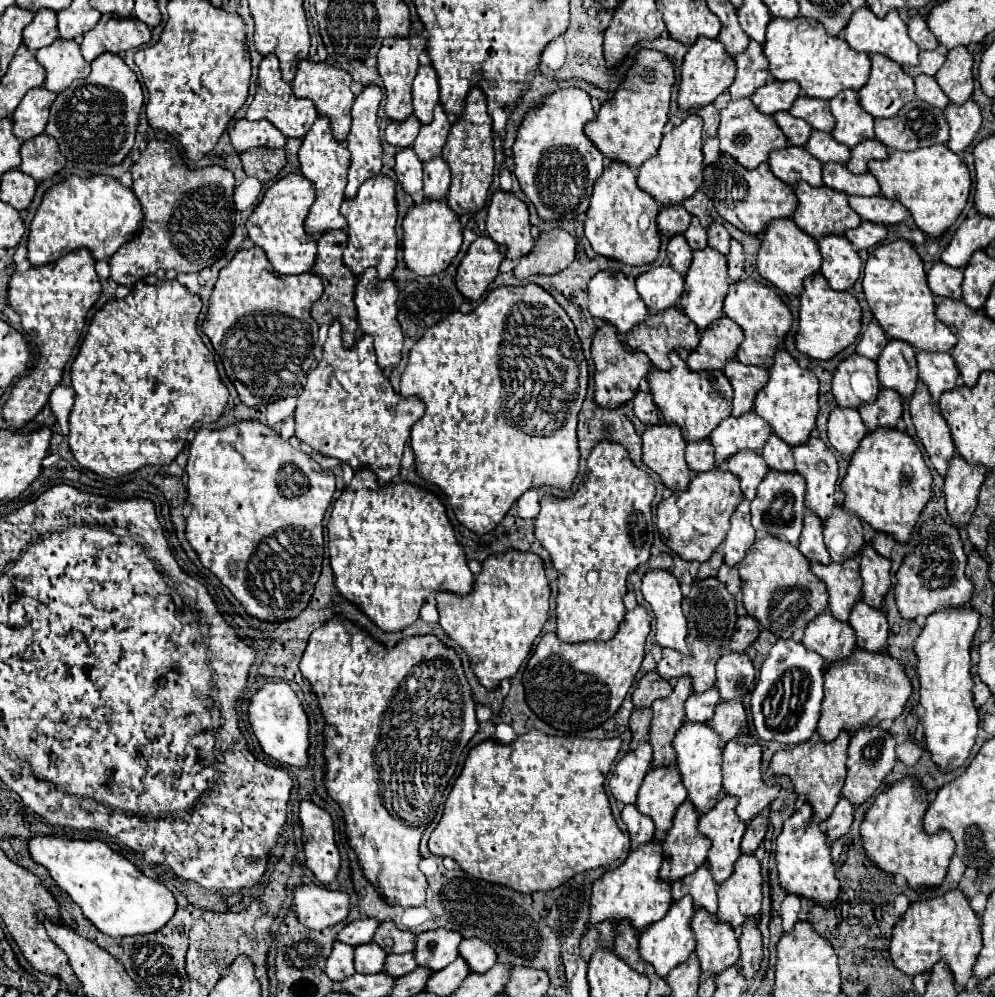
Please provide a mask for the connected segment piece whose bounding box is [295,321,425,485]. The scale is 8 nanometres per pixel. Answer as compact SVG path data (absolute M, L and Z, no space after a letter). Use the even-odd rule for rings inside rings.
M335 321L329 327L323 359L317 369L307 375L303 393L297 399L295 435L313 451L325 457L335 457L337 461L347 463L353 471L359 471L363 465L369 467L377 475L377 483L387 485L399 475L411 427L423 413L425 405L421 399L403 399L393 391L375 361L373 339L363 335L351 349L345 349L341 345L341 325Z

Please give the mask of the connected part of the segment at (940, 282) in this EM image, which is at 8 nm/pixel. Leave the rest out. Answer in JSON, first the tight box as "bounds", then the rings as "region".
{"bounds":[927,261,963,299],"region":[[[943,261],[935,263],[927,273],[929,287],[933,295],[947,297],[947,299],[961,299],[961,283],[963,283],[963,269],[953,269]]]}

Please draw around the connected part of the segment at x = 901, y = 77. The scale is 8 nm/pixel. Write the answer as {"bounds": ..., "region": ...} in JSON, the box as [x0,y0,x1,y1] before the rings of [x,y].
{"bounds":[859,55,915,119],"region":[[[873,55],[871,57],[871,77],[865,83],[865,87],[859,91],[859,101],[861,107],[875,119],[883,119],[883,117],[893,117],[897,115],[897,111],[907,105],[909,101],[915,99],[915,85],[913,79],[893,61],[889,61],[887,57],[881,55]]]}

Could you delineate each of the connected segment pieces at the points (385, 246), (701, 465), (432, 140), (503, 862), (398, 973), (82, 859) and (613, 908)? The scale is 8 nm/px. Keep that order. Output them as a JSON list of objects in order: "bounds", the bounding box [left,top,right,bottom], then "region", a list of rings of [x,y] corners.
[{"bounds":[341,175,397,279],"region":[[[385,175],[367,179],[355,199],[347,199],[341,205],[341,215],[347,219],[347,247],[343,253],[345,265],[355,277],[361,277],[367,267],[377,269],[377,279],[389,279],[395,269],[397,255],[397,203],[395,203],[395,181]]]},{"bounds":[685,441,715,473],"region":[[[711,441],[701,443],[689,443],[685,449],[685,461],[693,473],[703,473],[715,469],[715,457],[713,457],[713,445]]]},{"bounds":[413,105,451,163],"region":[[[441,105],[435,107],[435,119],[433,123],[429,125],[421,125],[421,131],[413,143],[413,149],[419,157],[421,163],[425,161],[431,161],[435,157],[441,155],[441,149],[447,141],[447,135],[449,135],[449,129],[451,129],[451,123],[449,123],[449,117],[447,113],[443,111]]]},{"bounds":[429,729,625,893],"region":[[[531,729],[529,733],[517,737],[513,743],[509,745],[499,745],[497,741],[483,741],[481,745],[477,745],[475,749],[471,749],[471,753],[467,755],[465,767],[461,771],[461,775],[457,777],[447,803],[445,803],[445,811],[443,817],[439,821],[439,825],[435,827],[435,831],[429,837],[429,853],[437,855],[437,857],[451,857],[457,861],[457,865],[471,877],[483,879],[487,883],[495,883],[495,885],[503,885],[509,887],[513,891],[519,893],[535,893],[535,891],[549,891],[549,889],[557,889],[557,885],[563,885],[565,881],[569,881],[569,877],[577,875],[577,873],[585,873],[597,867],[609,867],[613,865],[623,851],[623,843],[625,837],[619,831],[613,815],[611,815],[611,807],[609,807],[609,799],[607,793],[603,789],[603,781],[611,769],[611,763],[615,761],[617,753],[621,747],[621,739],[583,739],[583,737],[551,737],[545,735],[537,729]]]},{"bounds":[383,953,417,977],"region":[[[403,953],[403,955],[387,955],[385,959],[385,969],[383,973],[391,973],[391,977],[403,977],[405,973],[411,973],[417,969],[413,953]]]},{"bounds":[29,835,177,937],"region":[[[35,835],[29,839],[29,855],[49,871],[53,881],[81,907],[83,915],[109,937],[159,931],[177,909],[173,893],[163,883],[145,877],[129,859],[99,839]]]},{"bounds":[589,839,671,935],"region":[[[655,839],[647,845],[635,847],[625,863],[613,871],[607,871],[601,879],[593,883],[591,891],[591,905],[589,905],[589,923],[601,923],[601,921],[611,921],[619,923],[623,919],[631,921],[633,929],[637,935],[645,931],[651,923],[659,921],[665,917],[665,913],[671,907],[671,883],[659,881],[659,869],[663,861],[663,851],[661,843]]]}]

